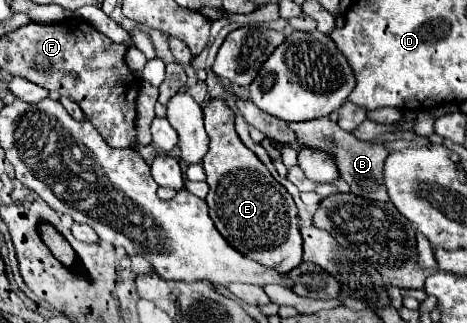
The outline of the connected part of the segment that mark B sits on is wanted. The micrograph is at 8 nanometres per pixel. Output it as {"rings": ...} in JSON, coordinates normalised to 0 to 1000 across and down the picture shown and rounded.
{"rings":[[[704,362],[623,381],[623,399],[632,406],[632,424],[636,424],[636,437],[632,437],[636,461],[662,455],[662,461],[679,461],[679,467],[692,467],[704,486],[713,486],[730,548],[747,567],[752,598],[764,598],[764,604],[799,616],[799,622],[833,622],[829,591],[824,591],[824,567],[820,567],[820,505],[824,505],[824,492],[833,480],[824,449],[764,430],[756,412],[734,406]]]}

